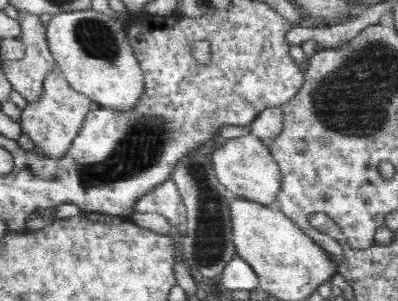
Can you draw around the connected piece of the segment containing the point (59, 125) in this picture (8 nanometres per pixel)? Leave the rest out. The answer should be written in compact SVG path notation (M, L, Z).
M60 68L51 70L44 80L44 92L36 101L28 102L20 116L22 133L26 133L35 146L44 150L48 158L61 159L70 150L73 138L80 132L86 114L92 110L92 100L74 91L66 78L61 74Z

